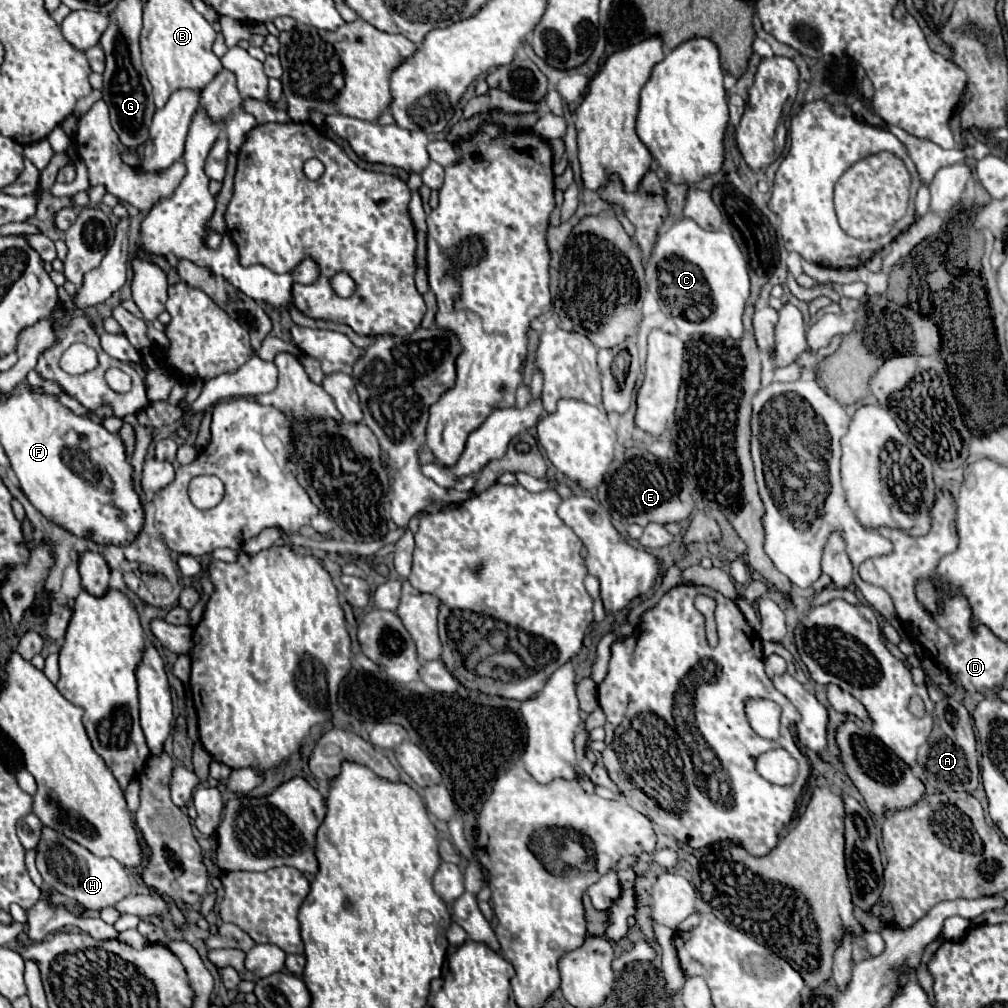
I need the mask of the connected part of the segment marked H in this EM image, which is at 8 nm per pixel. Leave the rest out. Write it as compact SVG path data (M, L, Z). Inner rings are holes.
M50 828L42 830L36 866L38 866L46 886L76 900L80 906L84 906L86 910L92 910L92 912L102 912L104 908L118 904L132 890L128 874L118 860L114 860L110 856L98 858L90 850L82 848L80 844L68 840L66 836L62 836Z

